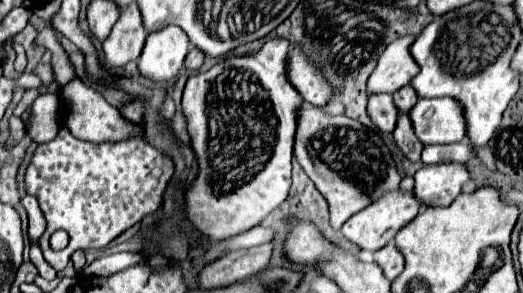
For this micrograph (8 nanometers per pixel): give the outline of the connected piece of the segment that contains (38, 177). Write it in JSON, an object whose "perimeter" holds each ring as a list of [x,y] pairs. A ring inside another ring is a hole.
{"perimeter":[[[61,124],[61,130],[51,142],[39,144],[35,150],[35,156],[31,160],[25,174],[25,186],[27,194],[35,191],[35,196],[39,198],[39,206],[44,211],[47,220],[45,234],[39,239],[39,246],[42,249],[46,261],[55,270],[63,270],[67,262],[71,260],[75,250],[89,250],[89,248],[105,248],[109,240],[125,232],[127,228],[135,226],[141,222],[141,218],[155,214],[157,208],[163,202],[165,188],[175,172],[173,160],[163,154],[161,150],[153,148],[147,140],[145,134],[137,134],[127,140],[119,142],[85,142],[75,138],[65,124]],[[55,230],[65,230],[69,234],[69,246],[65,250],[51,250],[49,238]]]}

